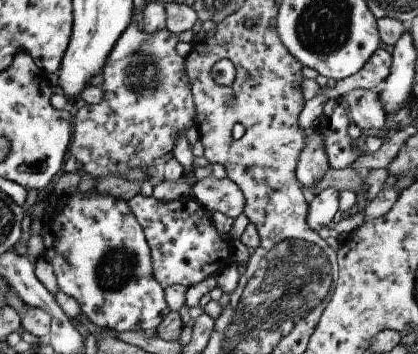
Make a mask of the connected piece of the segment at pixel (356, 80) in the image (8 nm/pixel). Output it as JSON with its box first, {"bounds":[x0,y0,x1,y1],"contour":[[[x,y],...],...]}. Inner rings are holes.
{"bounds":[318,48,391,100],"contour":[[[378,48],[356,73],[336,81],[332,88],[320,87],[318,93],[325,93],[328,100],[341,100],[352,89],[377,90],[389,74],[390,64],[391,55]]]}

